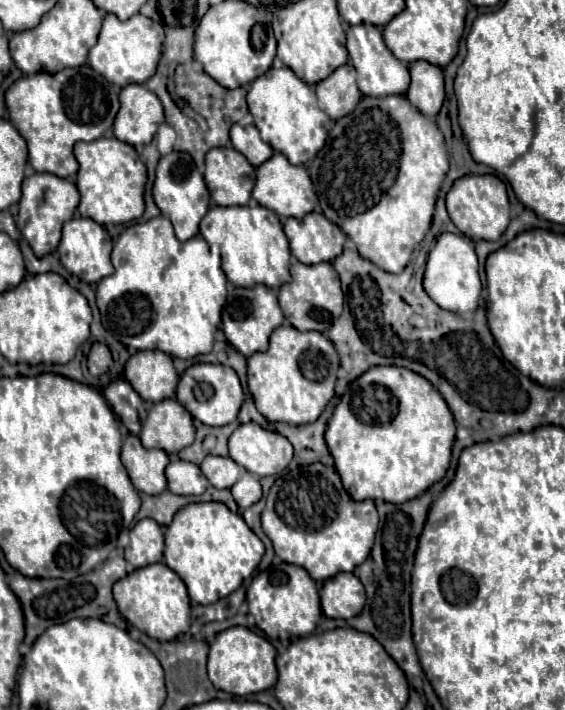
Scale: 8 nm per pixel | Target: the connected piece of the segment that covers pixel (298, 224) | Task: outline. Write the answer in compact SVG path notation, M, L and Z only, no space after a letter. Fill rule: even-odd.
M312 212L306 214L304 218L288 218L284 222L284 234L290 242L290 252L292 256L296 256L302 264L318 264L318 262L332 262L334 258L338 258L344 250L344 242L346 242L346 234L332 222L328 222L324 218L324 214Z

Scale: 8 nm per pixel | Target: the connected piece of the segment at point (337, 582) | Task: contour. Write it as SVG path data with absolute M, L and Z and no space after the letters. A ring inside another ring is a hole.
M336 574L324 582L320 590L322 612L328 618L354 618L362 612L366 602L366 592L362 582L354 574Z

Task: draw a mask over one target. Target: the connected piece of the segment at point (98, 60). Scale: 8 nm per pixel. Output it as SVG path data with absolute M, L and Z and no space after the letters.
M108 14L100 30L98 44L90 50L88 62L98 74L102 74L104 78L108 78L108 82L120 88L128 84L144 84L156 72L162 52L162 42L164 42L162 24L152 22L142 14L134 14L126 22L118 20L114 14Z

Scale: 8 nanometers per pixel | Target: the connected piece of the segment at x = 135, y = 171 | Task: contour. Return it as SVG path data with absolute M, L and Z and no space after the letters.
M98 138L94 142L78 142L74 146L74 154L80 164L76 176L80 216L98 224L126 224L144 214L144 186L148 172L132 146L116 138Z

